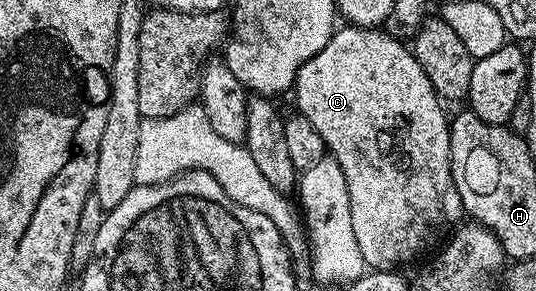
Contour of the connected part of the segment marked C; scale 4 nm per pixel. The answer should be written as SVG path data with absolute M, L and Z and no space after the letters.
M343 26L334 31L328 38L326 48L322 52L312 55L310 61L296 72L297 112L302 114L314 129L321 134L325 148L331 158L338 161L342 173L346 176L347 192L350 193L351 221L353 222L354 237L358 240L358 249L361 250L363 261L371 270L387 271L395 270L404 263L410 262L432 246L440 237L445 238L454 226L457 226L463 218L461 197L458 195L457 186L453 183L452 162L450 161L450 135L451 127L448 115L444 113L441 98L433 89L426 71L415 59L411 48L406 46L397 36L379 28Z

